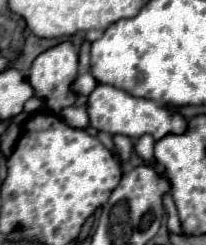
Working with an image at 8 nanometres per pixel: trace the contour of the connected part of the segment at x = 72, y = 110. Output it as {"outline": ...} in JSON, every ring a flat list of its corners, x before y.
{"outline":[[69,106,69,108,61,110,59,116,61,116,69,126,73,126,73,128,81,128,81,130,89,128,89,116,87,116,87,108,85,108,85,106,79,106,79,108,77,108,77,106]]}

